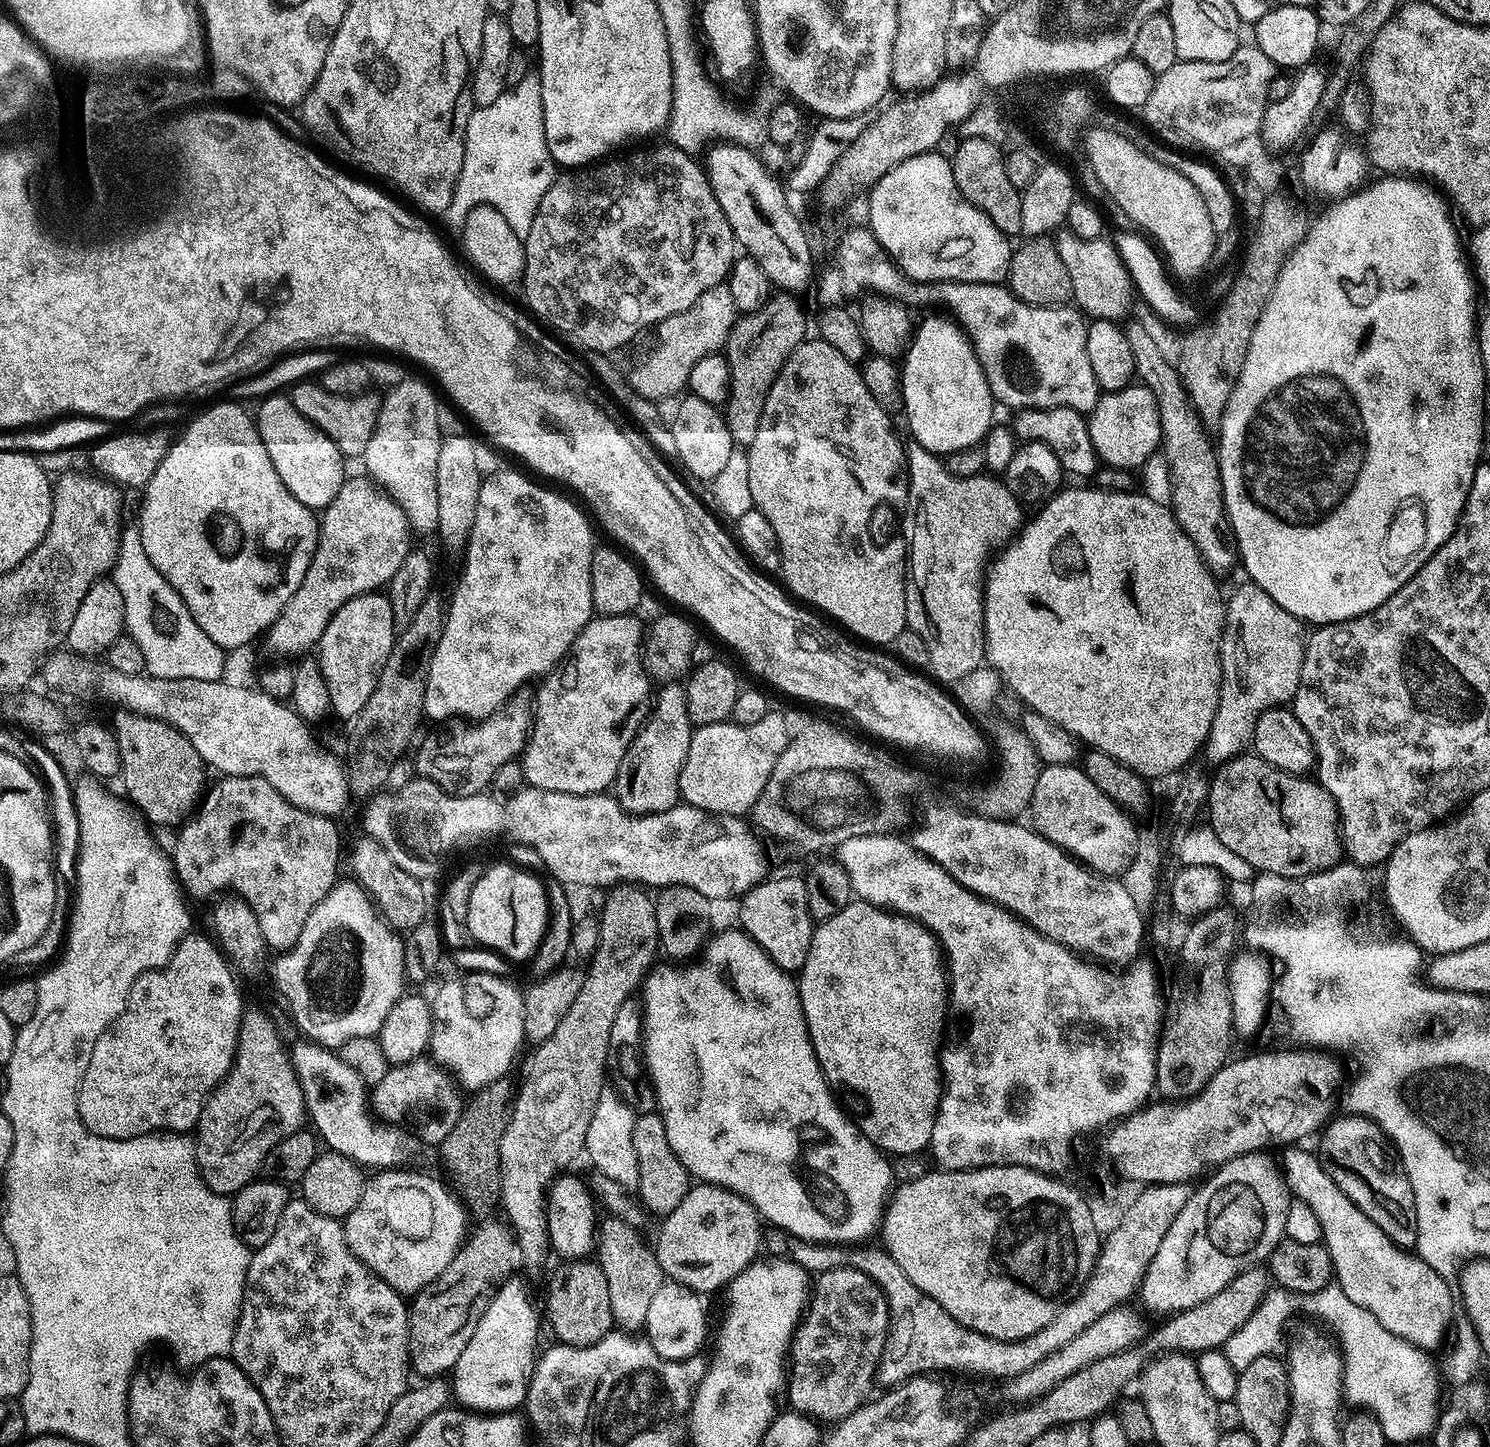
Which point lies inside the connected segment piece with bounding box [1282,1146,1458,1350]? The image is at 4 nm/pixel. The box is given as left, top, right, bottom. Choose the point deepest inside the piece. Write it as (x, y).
(1401, 1290)

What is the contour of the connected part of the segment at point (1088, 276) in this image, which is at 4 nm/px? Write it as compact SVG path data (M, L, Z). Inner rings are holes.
M1067 230L1057 231L1054 236L1058 258L1062 258L1066 274L1070 274L1075 307L1081 313L1098 320L1119 321L1132 296L1134 300L1134 289L1132 279L1128 276L1124 263L1120 261L1119 254L1116 253L1115 243L1108 241L1107 244L1106 241L1104 238L1083 240Z

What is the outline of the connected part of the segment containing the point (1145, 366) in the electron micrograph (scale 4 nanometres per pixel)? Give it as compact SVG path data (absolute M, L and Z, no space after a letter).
M1127 325L1124 333L1130 354L1134 356L1135 379L1151 390L1158 402L1158 414L1162 422L1162 451L1168 456L1172 468L1174 490L1170 507L1176 513L1176 521L1196 543L1196 549L1209 565L1217 569L1228 568L1232 560L1234 564L1234 544L1230 539L1228 518L1224 514L1224 491L1217 451L1205 436L1205 426L1188 401L1184 383L1176 373L1173 361L1164 357L1159 342L1148 333L1147 326Z

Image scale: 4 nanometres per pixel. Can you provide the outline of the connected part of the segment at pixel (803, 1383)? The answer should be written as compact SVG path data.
M848 1266L819 1273L813 1283L801 1324L789 1347L786 1382L786 1393L791 1402L789 1405L812 1419L836 1424L867 1403L875 1393L874 1382L888 1341L888 1326L889 1312L885 1295L868 1275Z

